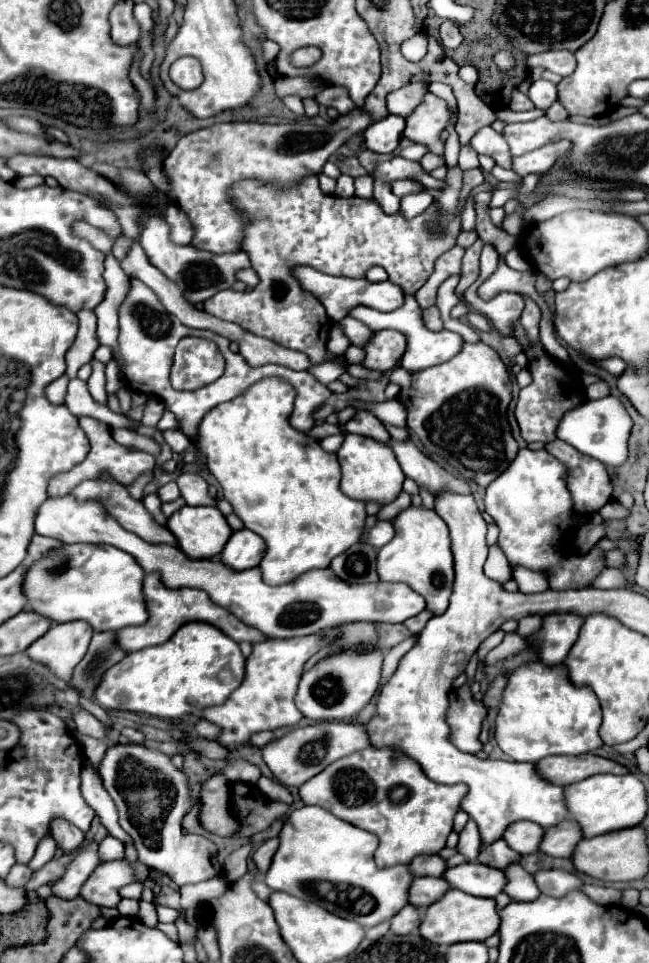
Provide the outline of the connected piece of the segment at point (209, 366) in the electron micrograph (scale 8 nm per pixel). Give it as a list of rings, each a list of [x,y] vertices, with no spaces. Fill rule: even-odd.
[[[187,336],[175,348],[171,384],[177,390],[197,390],[215,382],[223,374],[223,368],[225,360],[215,342]]]

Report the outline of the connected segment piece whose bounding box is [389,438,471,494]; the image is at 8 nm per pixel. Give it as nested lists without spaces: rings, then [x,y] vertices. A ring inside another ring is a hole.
[[[391,438],[389,446],[393,448],[405,476],[413,478],[419,486],[425,486],[431,494],[437,494],[443,490],[457,492],[457,494],[471,494],[469,482],[465,478],[453,476],[445,468],[441,468],[435,460],[425,456],[411,438],[403,442],[397,442]]]

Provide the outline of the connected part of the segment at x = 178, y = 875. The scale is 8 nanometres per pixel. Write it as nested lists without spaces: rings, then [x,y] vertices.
[[[143,744],[109,746],[99,774],[119,810],[121,828],[133,838],[139,862],[165,872],[177,886],[197,884],[221,872],[217,848],[203,836],[183,834],[181,820],[195,806],[187,776],[171,764],[171,756]]]

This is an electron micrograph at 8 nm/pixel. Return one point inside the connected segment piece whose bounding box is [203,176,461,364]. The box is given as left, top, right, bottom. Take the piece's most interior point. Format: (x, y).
(299, 225)

